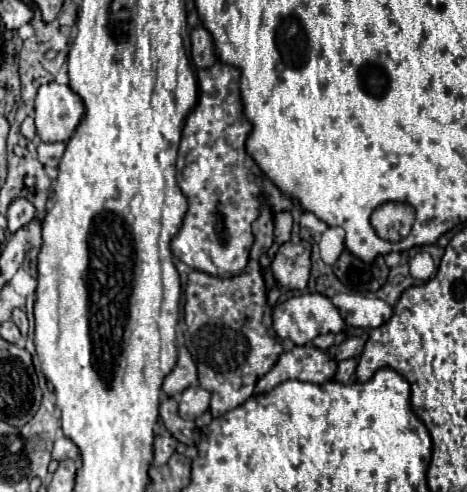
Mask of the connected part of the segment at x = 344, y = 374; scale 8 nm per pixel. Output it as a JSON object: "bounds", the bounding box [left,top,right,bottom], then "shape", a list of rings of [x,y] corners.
{"bounds":[334,359,356,383],"shape":[[[346,359],[346,361],[340,361],[338,367],[336,367],[336,373],[334,373],[334,381],[338,383],[352,383],[354,381],[354,371],[356,371],[356,361],[354,359]]]}

